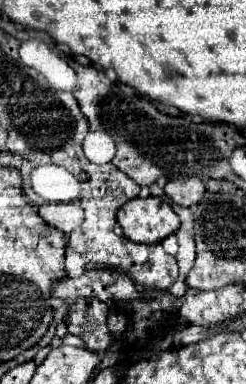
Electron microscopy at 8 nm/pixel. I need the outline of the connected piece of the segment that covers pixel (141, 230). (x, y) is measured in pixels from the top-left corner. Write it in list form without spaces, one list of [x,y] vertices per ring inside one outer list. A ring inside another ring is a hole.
[[[134,198],[118,212],[118,224],[124,236],[138,244],[156,244],[178,232],[180,218],[162,198]]]

